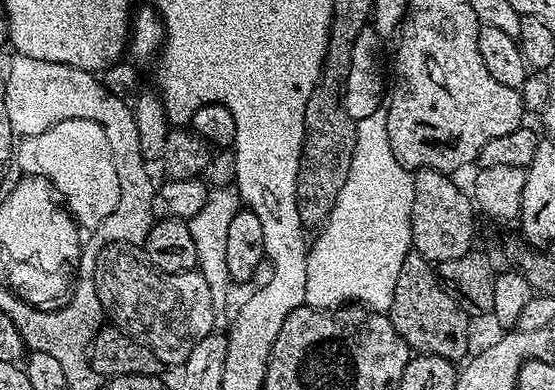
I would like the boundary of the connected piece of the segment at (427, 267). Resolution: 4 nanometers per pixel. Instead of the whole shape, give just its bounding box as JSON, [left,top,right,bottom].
[387,252,470,364]

